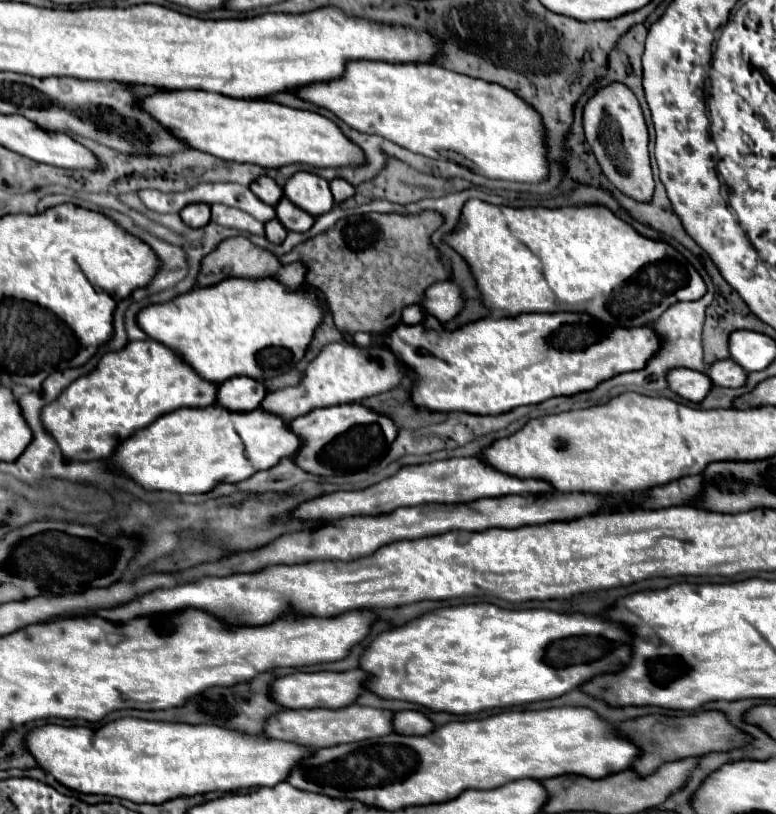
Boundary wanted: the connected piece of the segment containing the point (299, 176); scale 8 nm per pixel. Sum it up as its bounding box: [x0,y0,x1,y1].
[283,171,335,217]

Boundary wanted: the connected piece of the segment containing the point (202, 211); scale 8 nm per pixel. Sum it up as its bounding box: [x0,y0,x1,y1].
[181,203,209,227]

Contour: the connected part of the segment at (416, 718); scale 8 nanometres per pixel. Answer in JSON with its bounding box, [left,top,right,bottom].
[393,711,433,735]

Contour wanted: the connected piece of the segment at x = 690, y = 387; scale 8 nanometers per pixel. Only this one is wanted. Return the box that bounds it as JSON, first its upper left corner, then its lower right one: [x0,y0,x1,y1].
[667,369,713,403]

